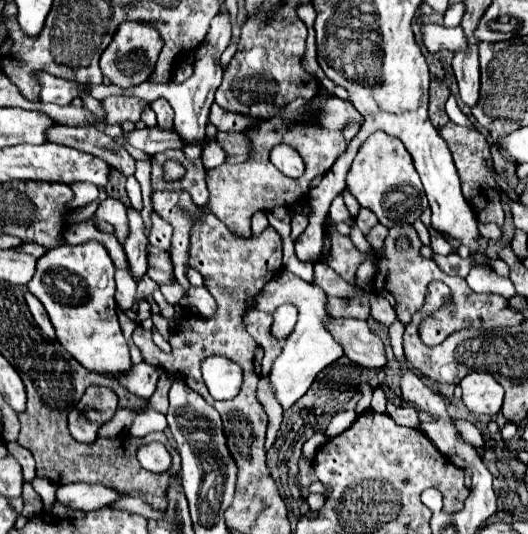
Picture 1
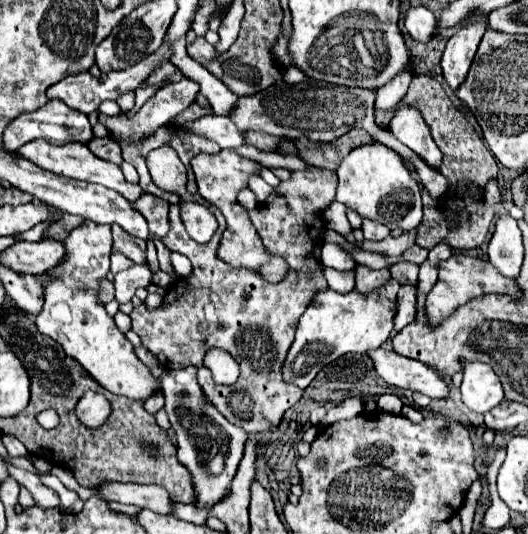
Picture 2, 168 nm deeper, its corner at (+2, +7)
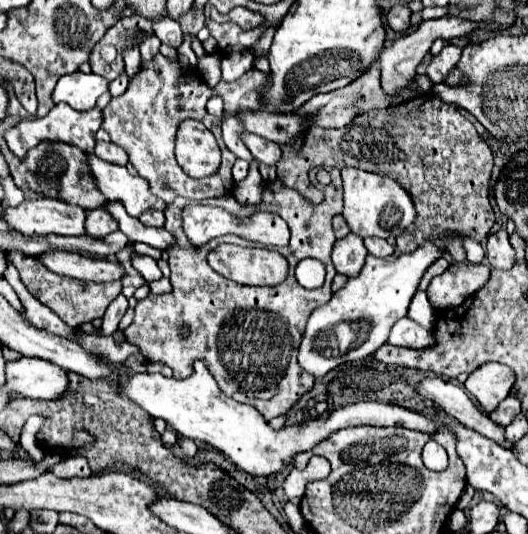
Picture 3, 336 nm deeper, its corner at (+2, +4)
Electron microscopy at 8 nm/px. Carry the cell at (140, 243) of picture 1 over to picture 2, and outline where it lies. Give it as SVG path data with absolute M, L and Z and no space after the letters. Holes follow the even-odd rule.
M132 266L132 268L124 270L124 272L118 272L116 278L114 278L116 302L118 304L130 302L130 298L136 292L136 288L150 284L150 276L152 276L150 268L144 268L144 266Z

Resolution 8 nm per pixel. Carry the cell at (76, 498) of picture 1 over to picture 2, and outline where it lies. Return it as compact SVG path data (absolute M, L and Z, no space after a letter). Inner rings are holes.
M108 482L98 486L98 494L104 496L106 500L122 502L122 504L132 504L138 508L152 510L162 516L172 516L174 514L174 502L168 496L168 492L162 486L142 486L142 484L132 484L132 482Z

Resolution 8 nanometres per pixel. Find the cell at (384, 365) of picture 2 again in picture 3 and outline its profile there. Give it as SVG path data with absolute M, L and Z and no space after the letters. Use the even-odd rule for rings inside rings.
M424 377L416 383L416 391L420 397L434 401L436 407L446 411L450 417L454 417L468 429L494 439L502 447L512 447L510 443L504 443L504 427L492 423L490 417L472 403L468 393L460 385L444 381L442 377Z

